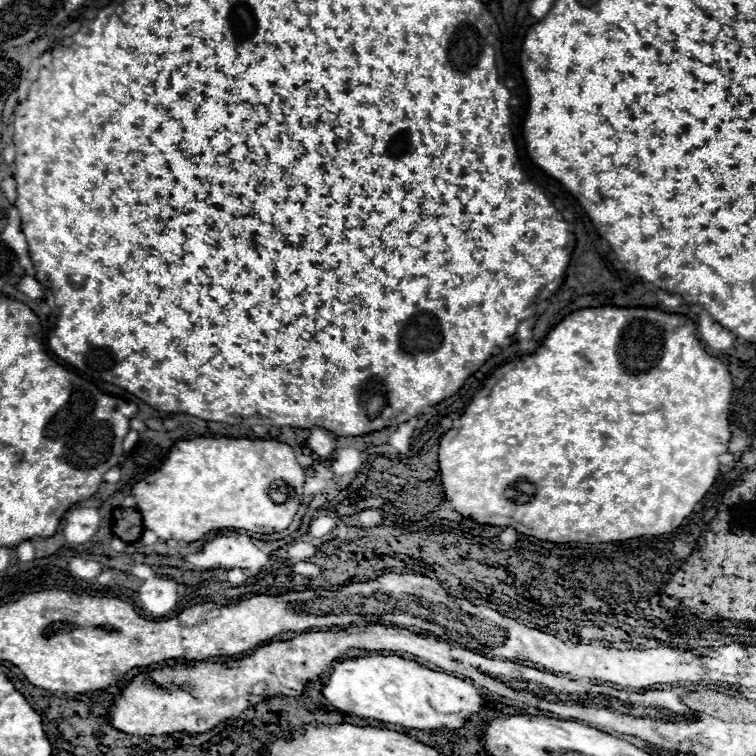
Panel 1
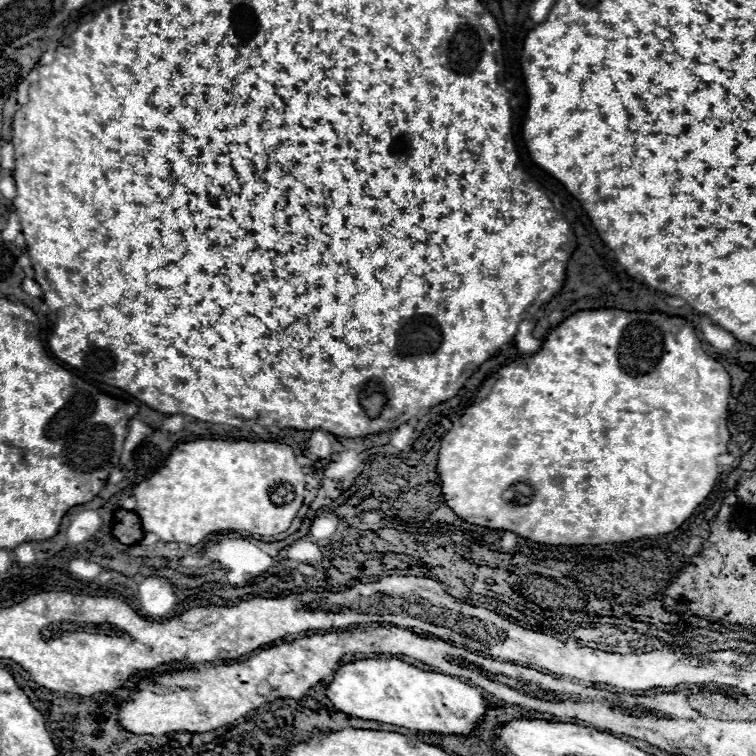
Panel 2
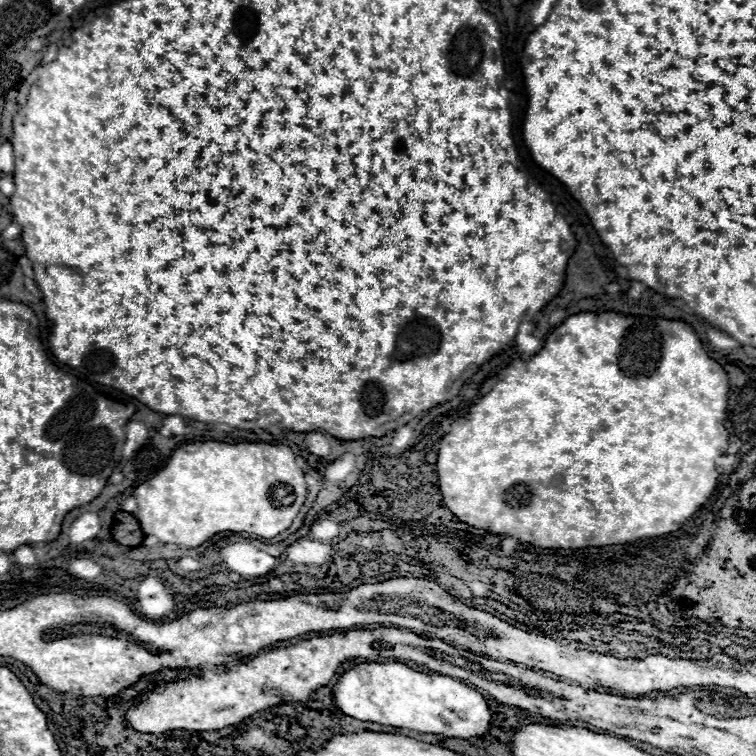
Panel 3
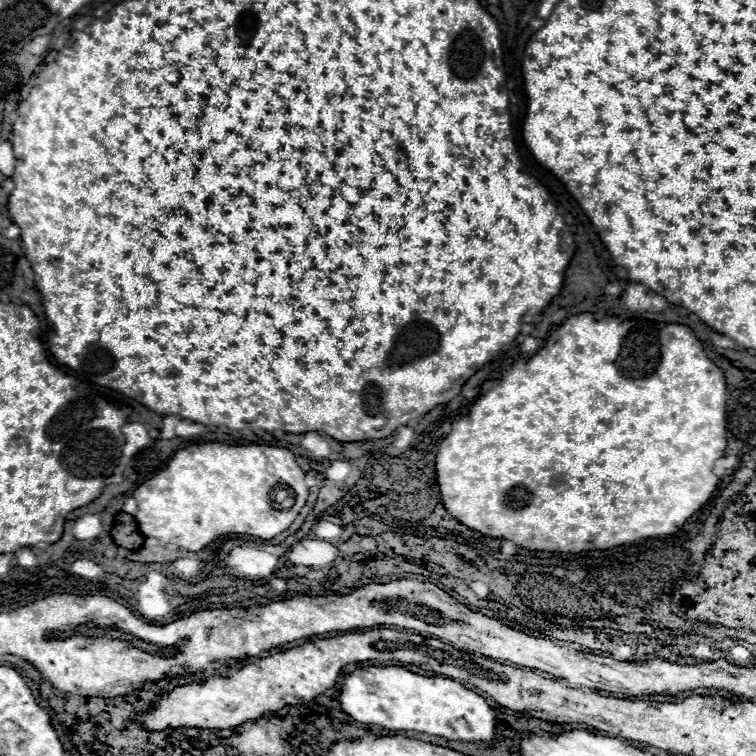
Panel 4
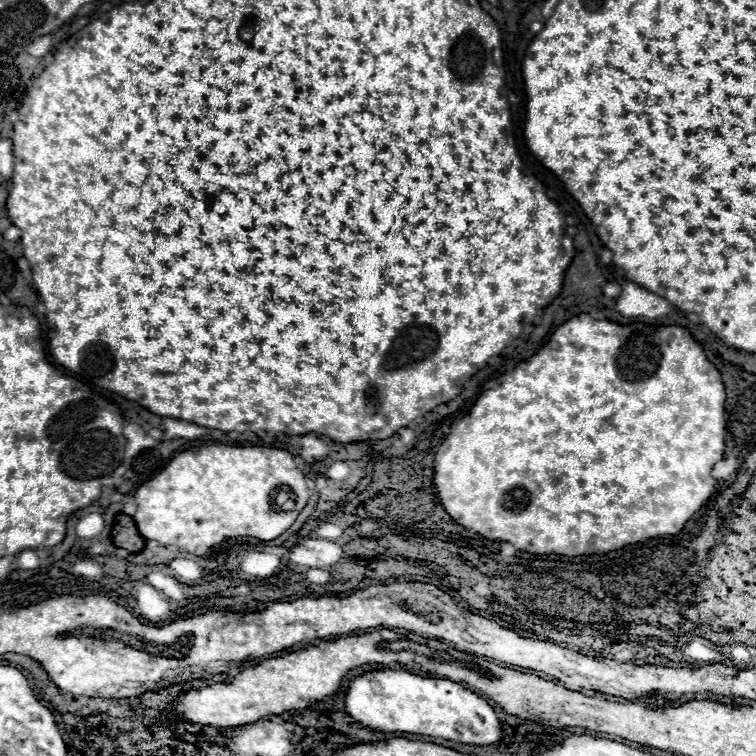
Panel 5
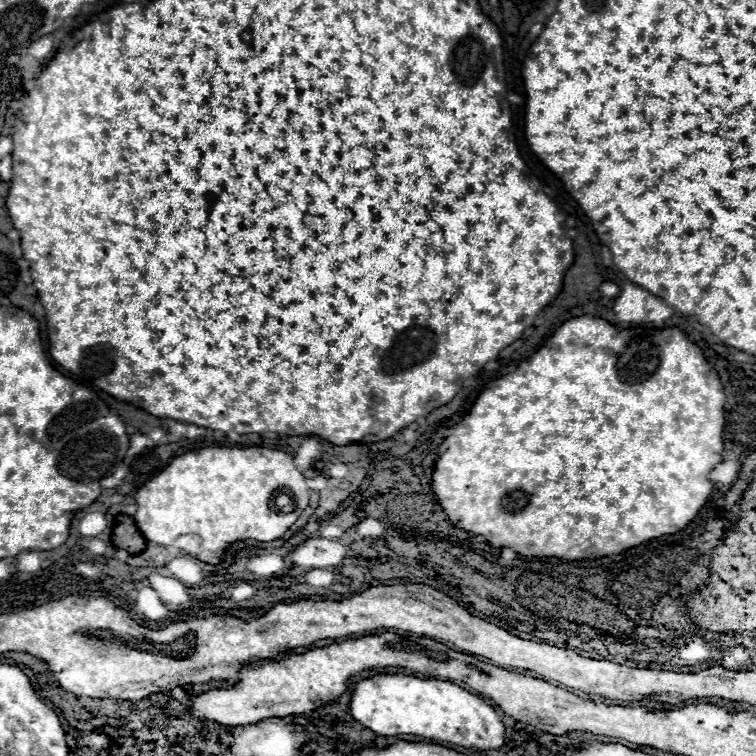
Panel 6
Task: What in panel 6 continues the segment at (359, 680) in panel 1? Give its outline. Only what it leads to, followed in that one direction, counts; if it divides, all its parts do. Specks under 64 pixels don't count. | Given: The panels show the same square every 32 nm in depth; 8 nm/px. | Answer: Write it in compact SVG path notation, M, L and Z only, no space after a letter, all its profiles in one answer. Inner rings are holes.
M378 674L354 686L352 716L378 736L422 736L446 740L472 750L502 750L506 728L498 712L468 690L442 680L420 680L406 674Z

